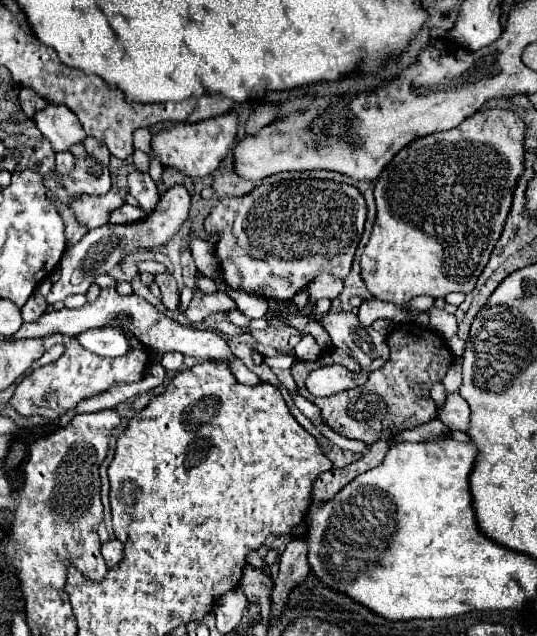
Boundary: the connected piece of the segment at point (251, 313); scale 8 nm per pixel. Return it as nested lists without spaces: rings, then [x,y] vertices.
[[[229,290],[227,292],[235,302],[237,302],[237,310],[241,310],[245,316],[249,318],[263,318],[267,314],[267,302],[255,294],[245,294],[241,290]]]

